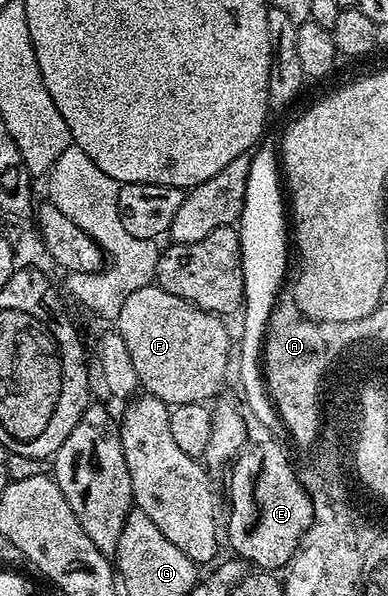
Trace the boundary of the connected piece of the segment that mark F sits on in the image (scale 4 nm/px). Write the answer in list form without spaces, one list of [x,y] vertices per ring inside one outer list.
[[[151,284],[136,288],[124,299],[116,329],[132,356],[141,389],[173,408],[193,402],[209,403],[222,386],[226,369],[232,366],[230,330],[217,314],[198,310],[190,302],[172,296]]]

